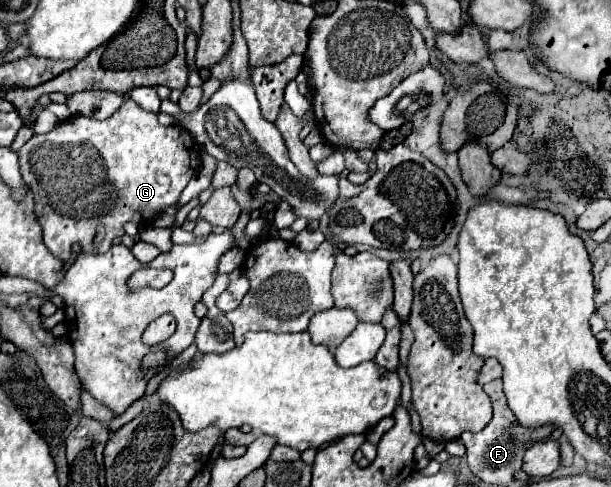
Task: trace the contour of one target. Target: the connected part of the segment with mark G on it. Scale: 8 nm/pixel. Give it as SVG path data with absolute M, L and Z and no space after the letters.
M125 98L125 102L119 106L119 110L105 118L105 120L95 120L95 118L85 118L85 116L73 116L65 122L59 122L51 132L47 134L33 134L33 138L23 144L19 150L17 150L17 156L19 156L19 168L21 168L21 176L25 180L25 184L29 186L31 194L35 196L35 214L39 216L39 224L43 228L43 240L45 240L45 246L51 250L53 256L61 258L61 260L69 260L71 258L71 246L73 244L81 244L83 248L83 254L85 252L93 252L93 254L99 254L99 252L107 252L111 248L111 242L113 238L119 238L123 236L123 226L125 222L133 220L137 222L139 226L147 226L153 222L153 218L159 214L161 208L165 206L175 206L181 192L185 190L185 186L189 184L189 180L197 174L197 168L199 168L199 144L193 140L193 136L181 128L181 126L161 126L157 122L157 114L153 112L147 112L143 110L135 100L131 98Z

